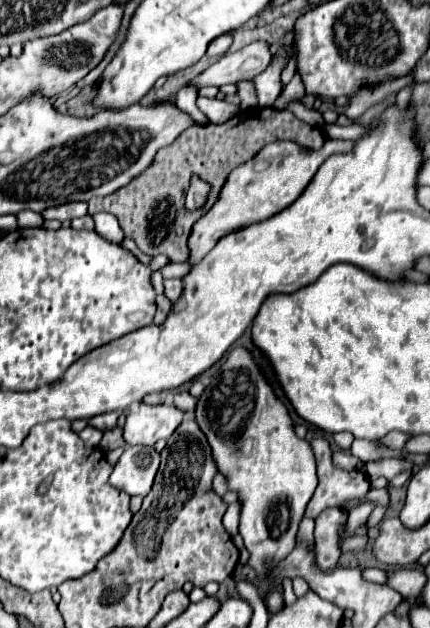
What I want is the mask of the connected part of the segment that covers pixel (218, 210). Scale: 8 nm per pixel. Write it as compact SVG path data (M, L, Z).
M327 139L325 145L317 151L313 149L303 149L301 145L295 145L291 141L275 141L267 147L263 147L247 165L241 165L231 173L227 179L227 185L223 187L223 193L219 201L213 205L213 209L203 215L191 233L191 257L189 261L197 265L209 249L225 235L247 227L251 223L259 223L263 219L269 219L271 215L283 211L289 207L309 185L317 169L323 165L323 161L335 153L347 153L353 149L351 141L337 141L337 139Z

